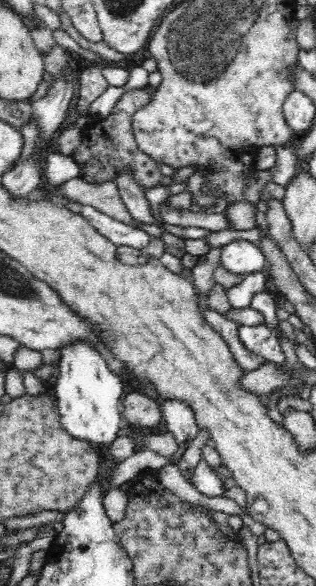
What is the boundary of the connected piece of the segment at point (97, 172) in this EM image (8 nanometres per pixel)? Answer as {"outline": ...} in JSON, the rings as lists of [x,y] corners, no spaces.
{"outline":[[[149,84],[141,89],[130,89],[121,96],[113,111],[105,119],[95,118],[95,123],[82,131],[80,145],[71,154],[82,169],[81,180],[91,184],[114,182],[124,168],[131,168],[135,180],[142,188],[158,190],[164,178],[164,175],[160,173],[160,164],[140,150],[132,130],[134,113],[150,103],[154,91],[155,88]]]}

